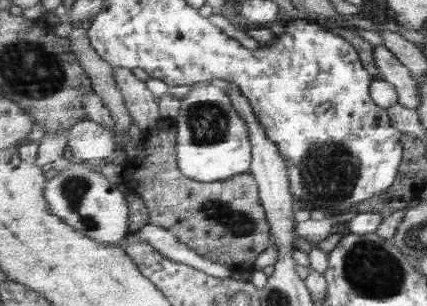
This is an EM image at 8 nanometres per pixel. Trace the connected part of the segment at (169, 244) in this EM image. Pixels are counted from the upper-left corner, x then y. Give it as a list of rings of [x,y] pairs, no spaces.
[[[152,223],[139,228],[133,233],[133,236],[143,238],[166,258],[196,267],[213,277],[223,279],[228,278],[233,273],[227,266],[212,262],[209,258],[192,250],[187,244],[180,242],[180,239],[176,238],[169,230],[154,226]]]

